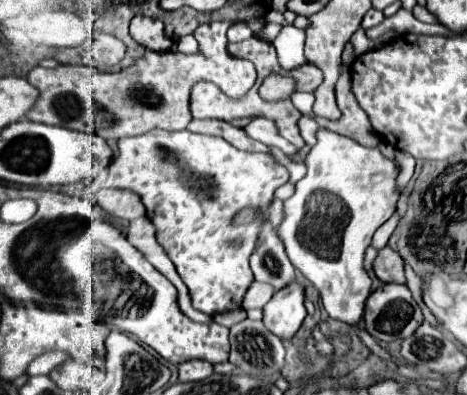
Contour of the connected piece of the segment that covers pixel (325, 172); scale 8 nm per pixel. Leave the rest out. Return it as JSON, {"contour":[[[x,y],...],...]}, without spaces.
{"contour":[[[319,129],[317,145],[311,147],[309,161],[305,161],[305,165],[307,175],[295,185],[295,195],[285,201],[285,221],[279,225],[277,233],[281,235],[295,269],[299,269],[305,279],[317,287],[323,309],[329,317],[355,325],[362,318],[365,299],[371,293],[371,277],[363,267],[363,255],[371,245],[375,231],[395,213],[399,199],[395,177],[399,169],[393,161],[383,157],[379,149],[367,149],[351,137],[343,137],[327,129]]]}

